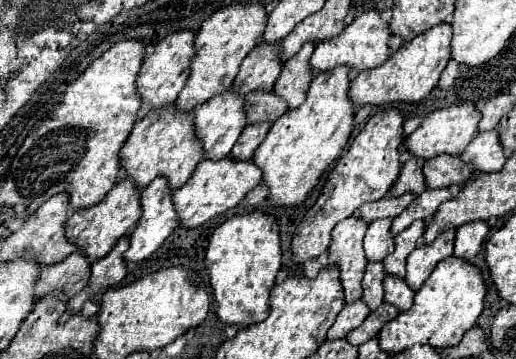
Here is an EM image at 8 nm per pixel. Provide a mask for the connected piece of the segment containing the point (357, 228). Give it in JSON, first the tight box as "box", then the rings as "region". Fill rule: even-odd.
{"box":[328,216,368,302],"region":[[[350,216],[332,230],[328,262],[340,266],[340,282],[346,302],[354,302],[362,296],[362,276],[368,264],[362,248],[366,228],[368,222],[364,222],[360,216]]]}

